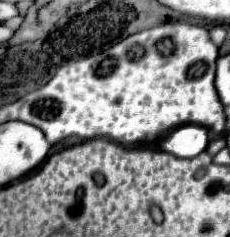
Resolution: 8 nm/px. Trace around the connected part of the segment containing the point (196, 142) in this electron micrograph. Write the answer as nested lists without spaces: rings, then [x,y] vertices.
[[[182,125],[164,139],[156,143],[160,151],[166,151],[174,157],[196,157],[200,155],[210,141],[210,133],[198,125]]]

